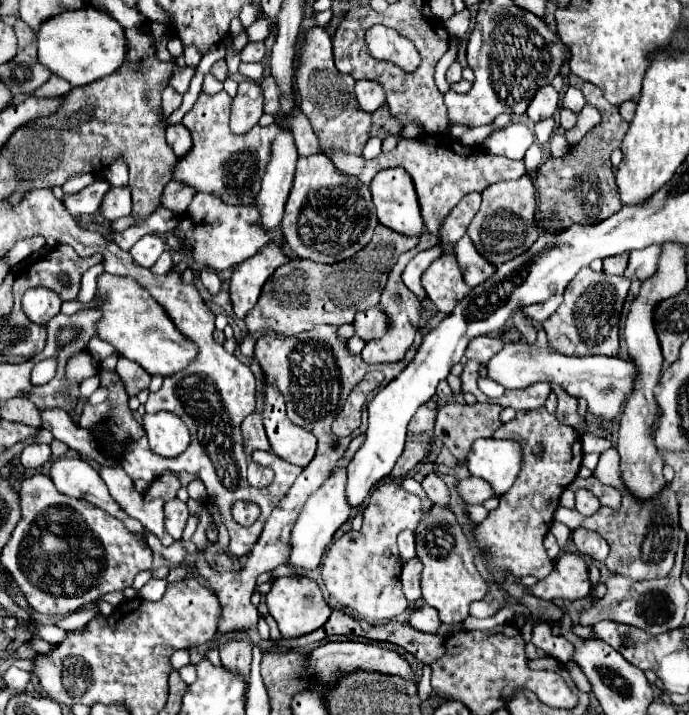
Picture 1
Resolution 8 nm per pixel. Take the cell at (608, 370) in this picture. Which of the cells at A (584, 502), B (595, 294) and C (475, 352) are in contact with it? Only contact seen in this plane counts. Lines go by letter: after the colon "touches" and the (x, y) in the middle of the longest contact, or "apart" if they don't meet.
A: apart
B: touches (574, 355)
C: touches (494, 354)

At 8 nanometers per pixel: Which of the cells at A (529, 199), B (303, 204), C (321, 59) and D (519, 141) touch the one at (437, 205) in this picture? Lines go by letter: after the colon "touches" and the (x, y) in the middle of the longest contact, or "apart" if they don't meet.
A: touches (503, 180)
B: touches (345, 172)
C: touches (343, 152)
D: touches (486, 152)

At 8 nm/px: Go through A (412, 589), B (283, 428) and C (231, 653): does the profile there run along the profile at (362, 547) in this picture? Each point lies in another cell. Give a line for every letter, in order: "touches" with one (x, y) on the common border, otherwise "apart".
A: touches (402, 588)
B: apart
C: apart

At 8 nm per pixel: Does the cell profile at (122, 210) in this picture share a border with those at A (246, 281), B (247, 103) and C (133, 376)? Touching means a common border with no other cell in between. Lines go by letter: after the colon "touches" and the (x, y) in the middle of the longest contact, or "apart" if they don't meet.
A: apart
B: apart
C: apart

